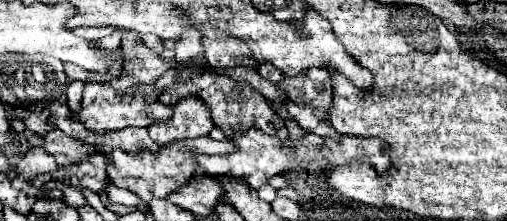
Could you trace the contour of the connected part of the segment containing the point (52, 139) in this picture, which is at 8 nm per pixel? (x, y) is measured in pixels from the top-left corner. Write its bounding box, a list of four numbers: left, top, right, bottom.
[39,130,97,166]

